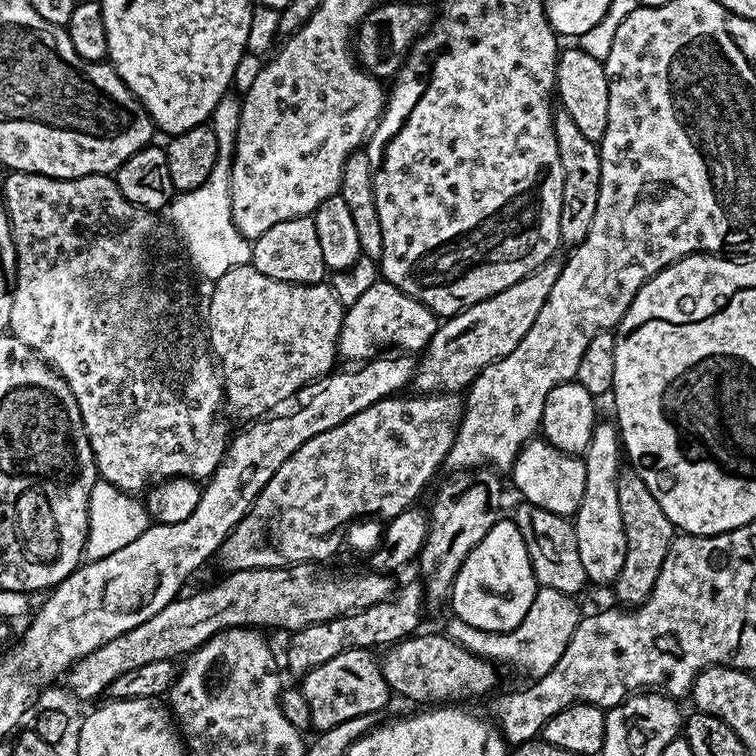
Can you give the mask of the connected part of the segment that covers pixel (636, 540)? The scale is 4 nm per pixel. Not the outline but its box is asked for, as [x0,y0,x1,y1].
[614,471,674,606]

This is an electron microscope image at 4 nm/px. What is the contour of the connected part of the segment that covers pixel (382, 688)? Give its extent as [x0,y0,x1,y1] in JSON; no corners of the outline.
[302,648,390,733]

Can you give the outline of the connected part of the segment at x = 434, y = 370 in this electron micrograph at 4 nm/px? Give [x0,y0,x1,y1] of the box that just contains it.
[415,259,560,394]

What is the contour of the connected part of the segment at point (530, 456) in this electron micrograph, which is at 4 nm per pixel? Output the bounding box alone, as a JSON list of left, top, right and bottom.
[510,438,584,517]

